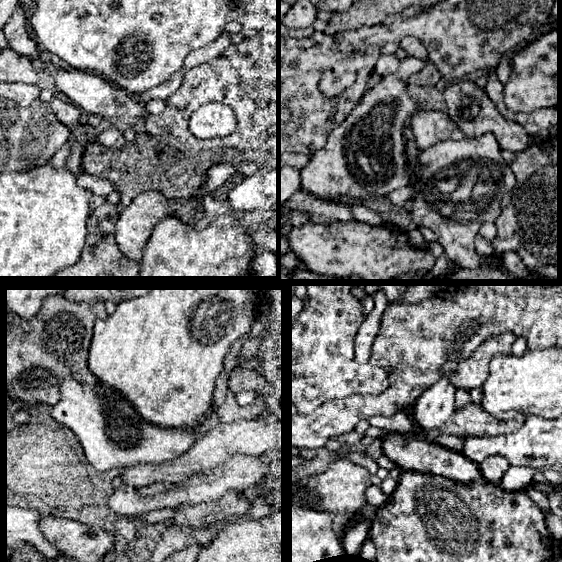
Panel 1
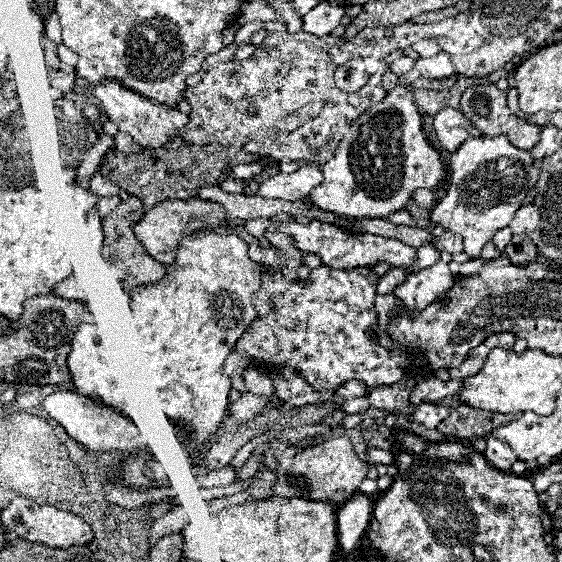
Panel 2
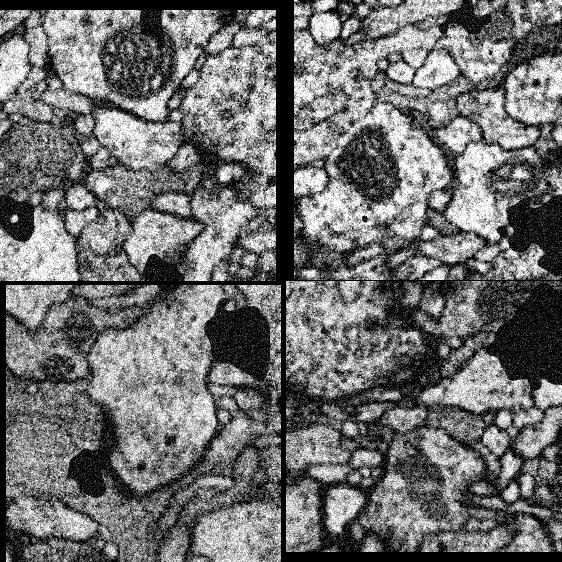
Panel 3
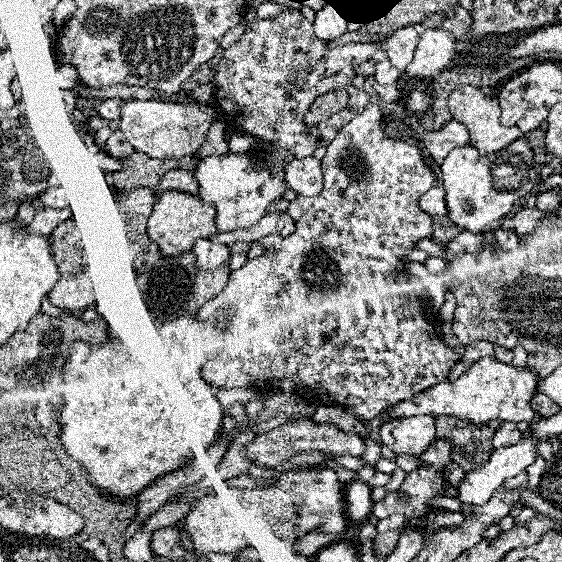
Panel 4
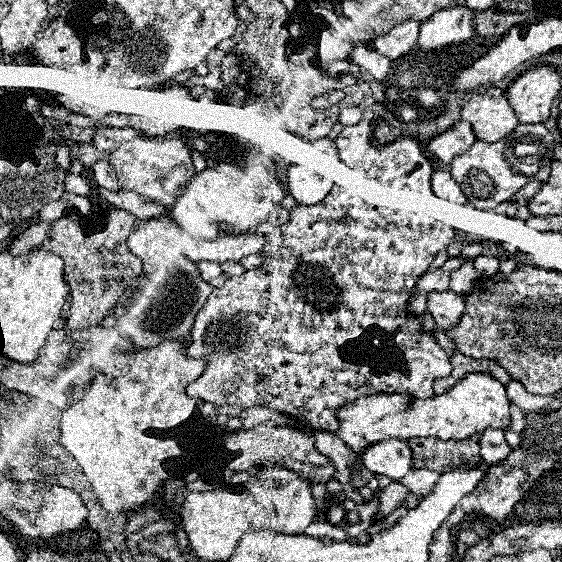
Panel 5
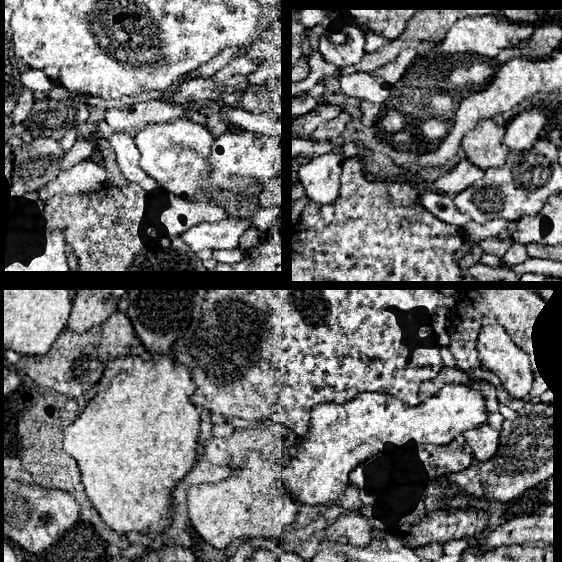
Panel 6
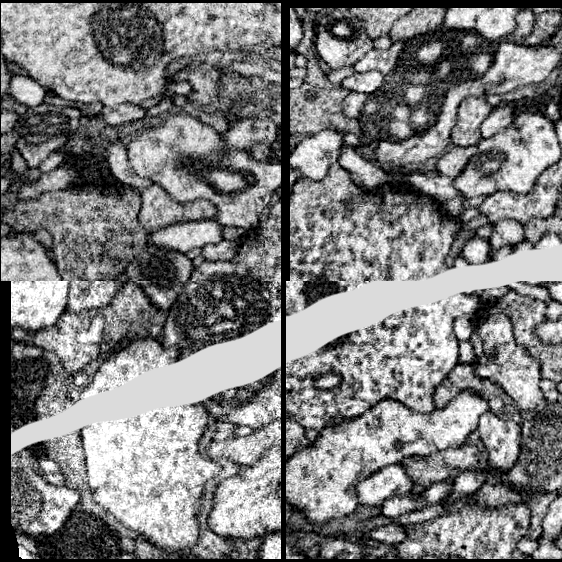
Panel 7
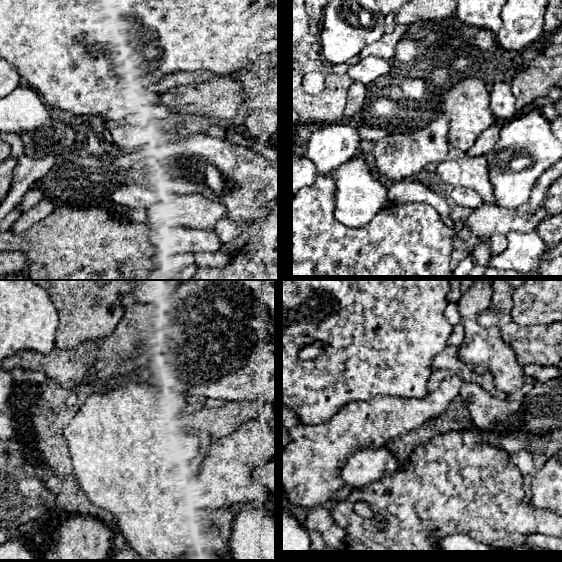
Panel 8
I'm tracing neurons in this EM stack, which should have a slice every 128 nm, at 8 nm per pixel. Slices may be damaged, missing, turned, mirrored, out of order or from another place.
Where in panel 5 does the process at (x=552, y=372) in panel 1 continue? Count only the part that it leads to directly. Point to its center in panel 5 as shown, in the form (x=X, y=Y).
(x=477, y=403)

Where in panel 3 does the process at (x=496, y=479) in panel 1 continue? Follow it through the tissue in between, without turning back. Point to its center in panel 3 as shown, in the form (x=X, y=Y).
(x=496, y=440)

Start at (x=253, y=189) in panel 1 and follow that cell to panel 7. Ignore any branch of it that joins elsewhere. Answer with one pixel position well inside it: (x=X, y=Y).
(x=320, y=151)

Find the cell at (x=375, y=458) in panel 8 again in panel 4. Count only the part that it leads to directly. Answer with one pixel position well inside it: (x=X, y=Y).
(x=410, y=437)

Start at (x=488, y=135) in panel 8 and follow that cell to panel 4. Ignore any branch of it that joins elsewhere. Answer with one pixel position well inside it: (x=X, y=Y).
(x=526, y=100)

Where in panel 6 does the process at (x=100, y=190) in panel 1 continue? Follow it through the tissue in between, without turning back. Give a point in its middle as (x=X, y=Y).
(x=88, y=176)

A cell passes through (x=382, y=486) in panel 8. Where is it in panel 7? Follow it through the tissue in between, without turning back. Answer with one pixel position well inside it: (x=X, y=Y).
(x=484, y=537)

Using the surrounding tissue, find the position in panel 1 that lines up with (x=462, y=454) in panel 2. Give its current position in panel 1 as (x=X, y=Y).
(x=460, y=462)

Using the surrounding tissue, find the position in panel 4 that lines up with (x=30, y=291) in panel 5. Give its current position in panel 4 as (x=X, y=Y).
(x=13, y=281)

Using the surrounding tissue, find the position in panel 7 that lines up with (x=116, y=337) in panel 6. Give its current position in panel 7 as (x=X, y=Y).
(x=118, y=308)

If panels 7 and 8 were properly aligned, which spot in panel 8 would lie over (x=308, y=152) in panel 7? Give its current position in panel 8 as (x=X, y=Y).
(x=314, y=146)

